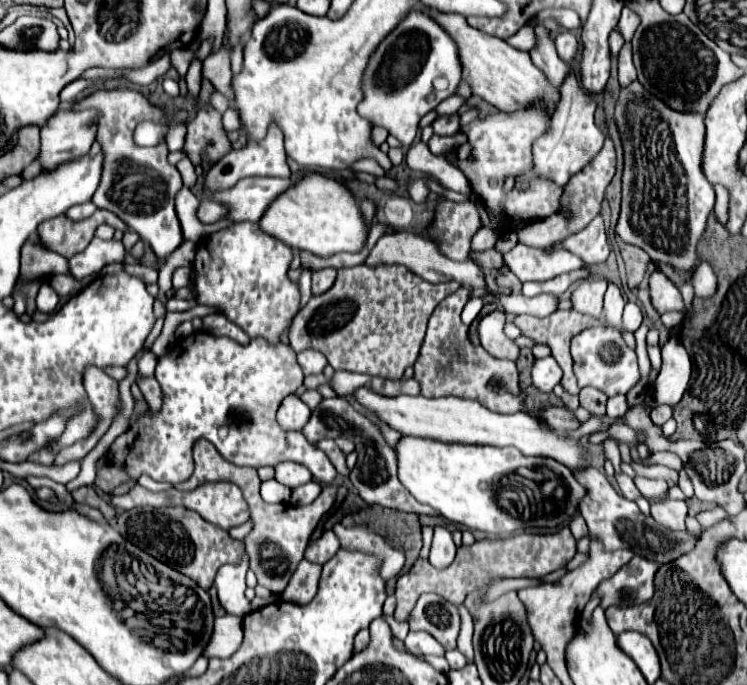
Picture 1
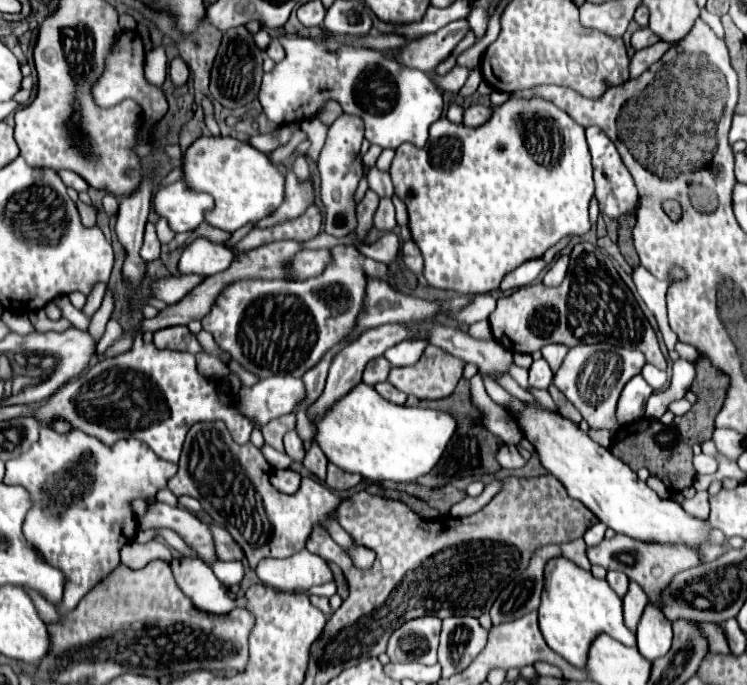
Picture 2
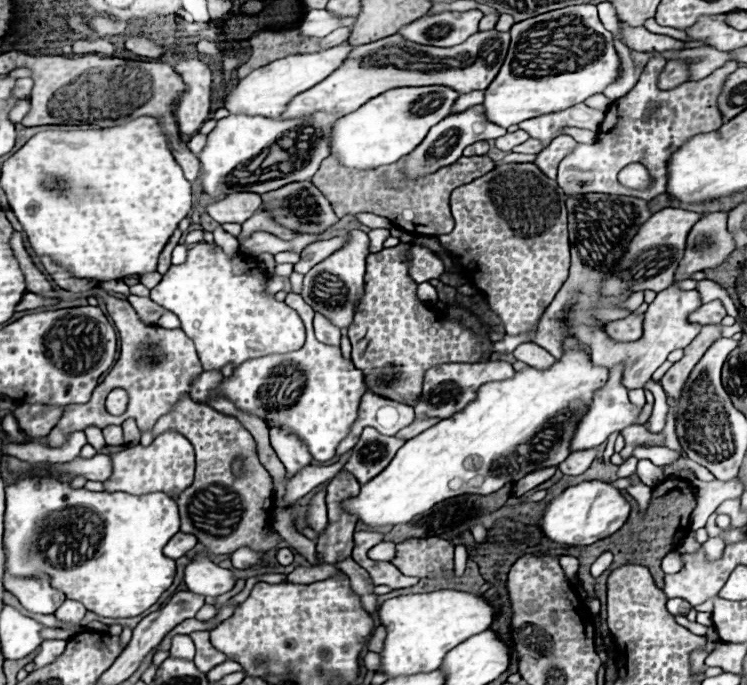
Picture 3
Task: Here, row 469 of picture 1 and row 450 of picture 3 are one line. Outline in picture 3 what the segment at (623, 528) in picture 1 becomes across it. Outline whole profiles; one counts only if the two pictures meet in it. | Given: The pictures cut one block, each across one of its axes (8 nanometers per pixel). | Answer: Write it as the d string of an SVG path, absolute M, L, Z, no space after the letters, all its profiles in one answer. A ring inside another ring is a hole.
M580 450L570 454L562 464L558 464L558 470L566 476L578 476L582 472L586 472L592 464L592 460L596 458L596 450Z

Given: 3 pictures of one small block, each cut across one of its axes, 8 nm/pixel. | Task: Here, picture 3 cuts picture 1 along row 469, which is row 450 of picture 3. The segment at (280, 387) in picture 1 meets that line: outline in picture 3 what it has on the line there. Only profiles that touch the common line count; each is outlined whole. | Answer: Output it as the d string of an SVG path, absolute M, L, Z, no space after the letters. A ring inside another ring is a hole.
M288 292L284 302L296 310L308 332L302 352L270 354L246 360L232 376L224 378L210 396L228 398L238 410L254 414L264 422L272 420L280 424L282 430L298 436L306 444L316 462L326 462L334 458L338 442L348 434L352 422L356 420L358 402L366 392L366 384L362 372L356 370L352 362L344 360L338 348L326 346L314 338L314 314L302 296ZM166 432L156 436L150 446L132 446L122 452L116 452L112 458L112 476L102 482L104 492L128 492L128 494L150 494L166 492L178 496L194 480L192 474L192 444L178 432Z

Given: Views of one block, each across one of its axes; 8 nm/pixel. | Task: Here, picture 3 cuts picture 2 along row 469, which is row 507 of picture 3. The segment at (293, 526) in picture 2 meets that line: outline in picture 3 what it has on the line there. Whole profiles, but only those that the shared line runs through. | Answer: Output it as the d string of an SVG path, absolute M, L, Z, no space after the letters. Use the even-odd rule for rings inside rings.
M190 396L180 398L180 402L174 406L174 410L170 410L170 414L164 414L152 428L152 434L158 436L162 432L168 430L176 430L180 434L184 434L194 450L196 450L196 478L194 484L190 488L186 488L180 496L178 496L178 508L180 508L180 522L182 522L182 532L194 534L198 538L198 542L204 546L208 556L218 556L218 554L232 554L234 550L242 548L242 546L250 546L254 550L260 552L270 552L272 548L276 548L282 538L278 534L270 534L270 524L268 524L268 510L270 510L270 488L268 488L268 472L264 470L264 466L258 462L256 452L256 442L252 438L252 434L234 418L234 416L226 416L216 412L214 408L206 406L206 404L198 404L194 402ZM236 456L240 456L246 460L244 464L244 474L240 478L236 478L230 470L232 460Z

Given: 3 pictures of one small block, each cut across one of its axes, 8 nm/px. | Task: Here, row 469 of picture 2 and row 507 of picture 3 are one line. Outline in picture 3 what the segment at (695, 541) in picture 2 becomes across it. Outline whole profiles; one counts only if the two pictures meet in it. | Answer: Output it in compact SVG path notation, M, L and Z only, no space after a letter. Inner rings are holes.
M592 480L570 486L560 496L556 496L544 508L540 528L544 536L550 538L552 542L568 544L568 546L588 546L620 530L628 514L630 514L630 504L624 500L618 488L610 486L608 482Z

